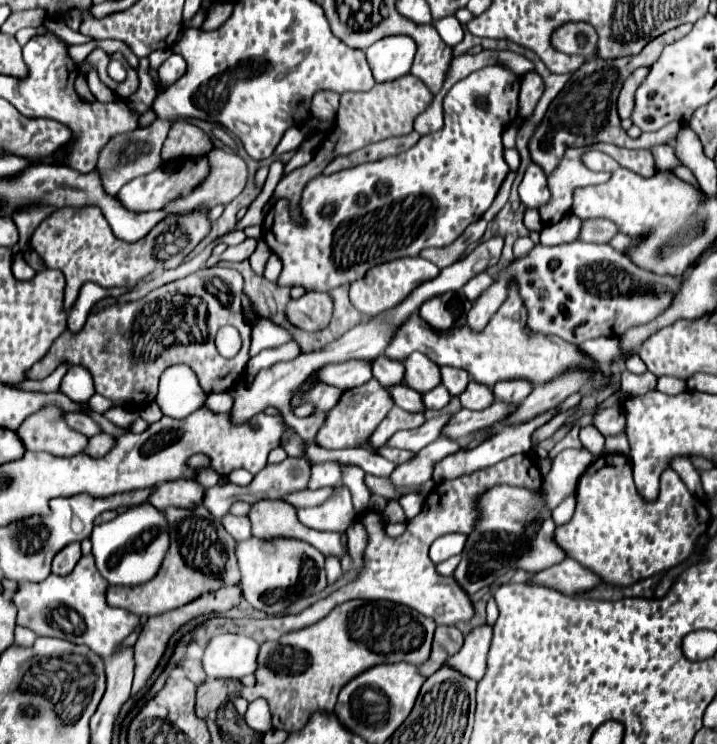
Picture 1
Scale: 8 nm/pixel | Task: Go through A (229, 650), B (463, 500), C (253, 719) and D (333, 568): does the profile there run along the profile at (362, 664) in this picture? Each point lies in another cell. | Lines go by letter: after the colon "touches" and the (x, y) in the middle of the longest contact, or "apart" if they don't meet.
A: touches (256, 660)
B: touches (375, 600)
C: touches (269, 708)
D: apart

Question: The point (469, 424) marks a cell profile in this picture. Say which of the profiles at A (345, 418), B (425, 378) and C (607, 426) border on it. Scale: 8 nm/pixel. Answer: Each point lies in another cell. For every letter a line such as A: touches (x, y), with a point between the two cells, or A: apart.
A: apart
B: apart
C: apart

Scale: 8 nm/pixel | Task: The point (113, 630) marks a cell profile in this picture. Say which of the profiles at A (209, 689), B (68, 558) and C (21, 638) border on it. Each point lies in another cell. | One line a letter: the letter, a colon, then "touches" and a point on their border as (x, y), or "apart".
A: apart
B: touches (71, 570)
C: touches (28, 627)

